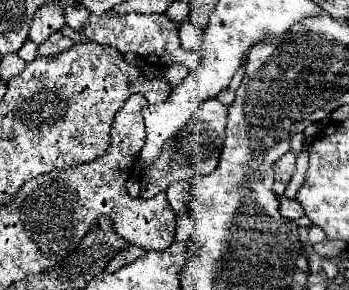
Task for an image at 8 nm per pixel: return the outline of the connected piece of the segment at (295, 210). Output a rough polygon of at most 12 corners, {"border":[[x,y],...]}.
{"border":[[280,197],[280,215],[298,219],[304,215],[296,199]]}

